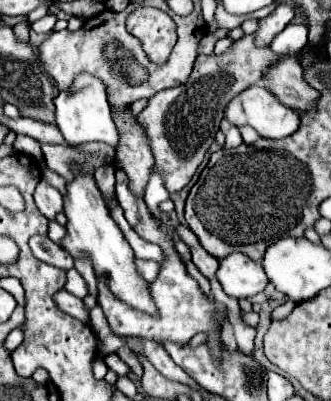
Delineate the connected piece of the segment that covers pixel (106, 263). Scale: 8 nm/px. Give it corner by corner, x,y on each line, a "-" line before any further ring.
79,164
71,166
73,172
73,180
67,182
67,192
63,194
63,204
65,204
65,216
67,216
67,238
63,240
63,248
71,254
71,256
81,256
81,254
89,254
93,260
93,268
97,274
105,276
109,282
111,292
123,300
125,304
155,314
155,306
151,302
151,296
147,292
147,282
143,278
139,278
135,264
133,264
133,250
129,248
127,240
123,238
123,232
119,230
119,226
115,224
115,220
111,218
111,212
107,208
107,204
103,202
103,196
95,184
95,178
85,172

